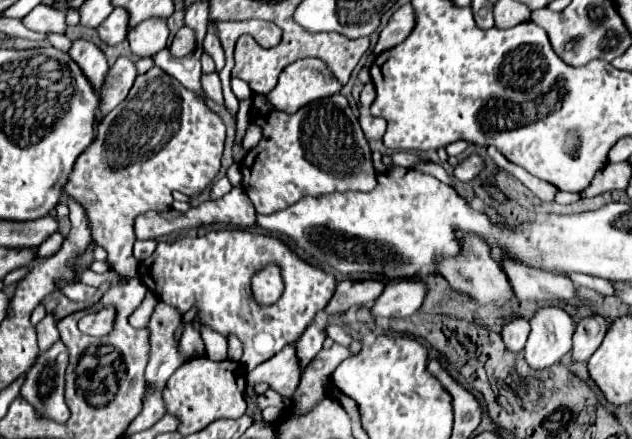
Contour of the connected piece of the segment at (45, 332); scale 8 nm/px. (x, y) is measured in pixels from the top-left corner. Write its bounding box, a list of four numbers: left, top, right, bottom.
[35,314,59,354]

